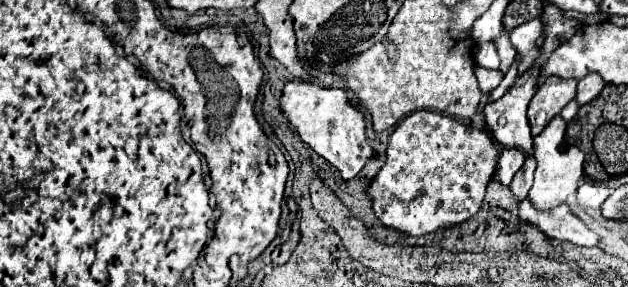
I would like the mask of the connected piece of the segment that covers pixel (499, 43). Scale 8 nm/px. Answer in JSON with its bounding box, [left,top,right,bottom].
[492,33,516,73]

